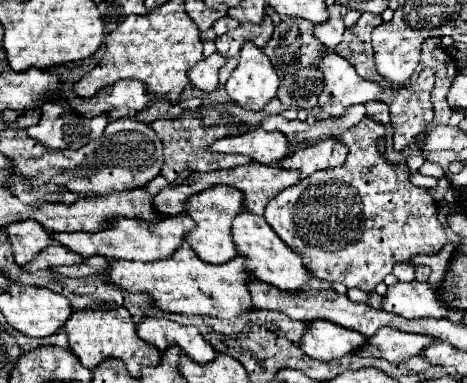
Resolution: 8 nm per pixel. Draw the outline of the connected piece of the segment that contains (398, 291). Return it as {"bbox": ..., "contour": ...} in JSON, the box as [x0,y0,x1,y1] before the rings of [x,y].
{"bbox":[381,282,447,318],"contour":[[[397,282],[387,288],[381,308],[403,318],[447,318],[445,304],[437,300],[429,282]]]}

